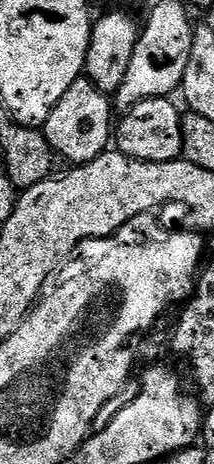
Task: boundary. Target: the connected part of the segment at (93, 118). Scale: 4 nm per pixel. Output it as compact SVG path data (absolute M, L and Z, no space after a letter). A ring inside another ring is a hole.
M81 78L65 90L61 102L53 106L46 124L41 131L47 137L51 151L56 157L63 156L68 165L93 162L103 152L108 151L113 140L113 120L111 124L111 104L108 93L103 92L90 79ZM108 143L108 144L107 144Z

